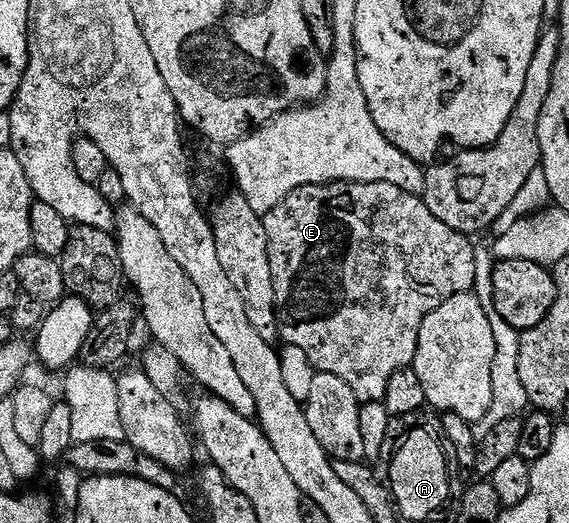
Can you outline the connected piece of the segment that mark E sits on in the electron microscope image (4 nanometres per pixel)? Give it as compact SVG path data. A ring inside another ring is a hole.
M336 182L334 184L310 184L293 190L279 205L263 216L265 234L269 242L269 266L273 270L273 290L275 291L275 310L280 315L286 314L281 322L279 332L284 345L292 344L300 350L305 350L309 362L320 372L335 374L349 384L356 398L363 404L373 404L386 401L389 381L397 370L410 368L415 363L415 348L421 334L421 322L441 306L441 302L449 302L462 292L474 289L477 278L477 262L475 261L476 245L472 237L441 222L429 210L422 195L401 190L401 186L393 186L389 182L369 182L368 184L352 184Z

